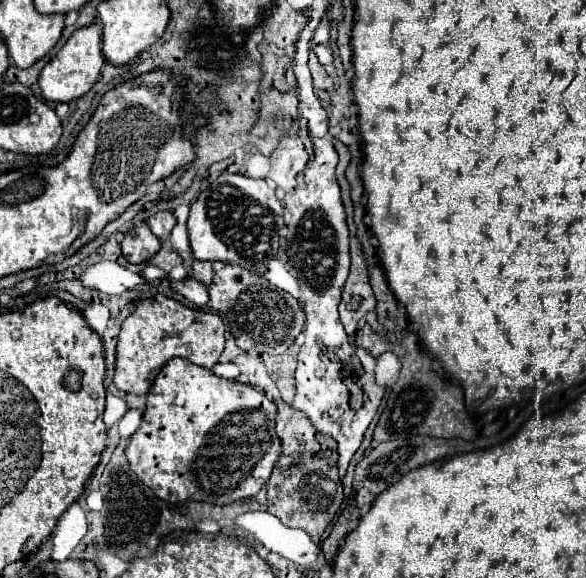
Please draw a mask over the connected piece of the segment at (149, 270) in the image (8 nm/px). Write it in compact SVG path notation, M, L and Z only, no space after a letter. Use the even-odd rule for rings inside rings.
M146 266L146 270L144 270L144 280L146 282L150 282L150 284L158 284L160 280L166 280L168 278L168 274L162 270L162 268L156 268L156 266Z

